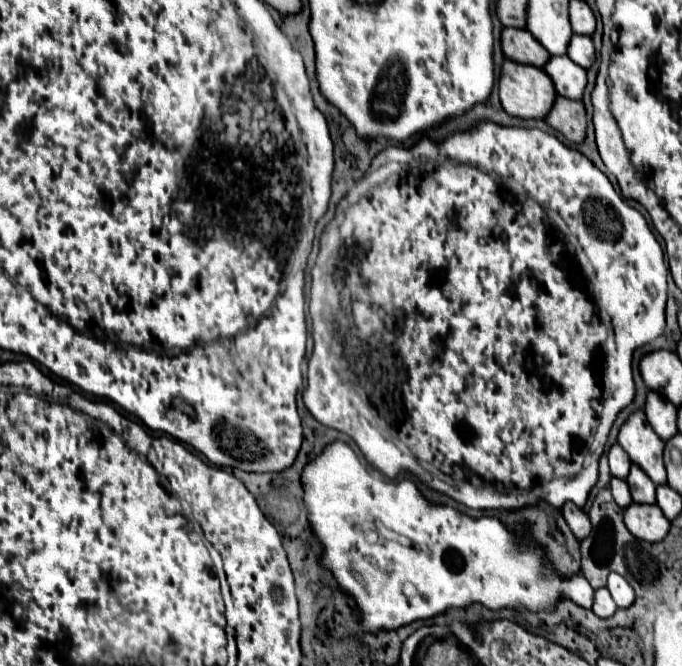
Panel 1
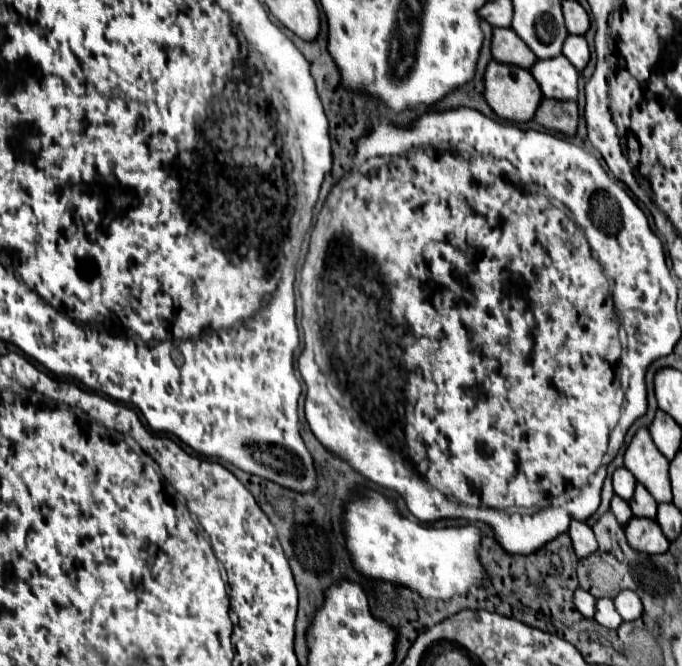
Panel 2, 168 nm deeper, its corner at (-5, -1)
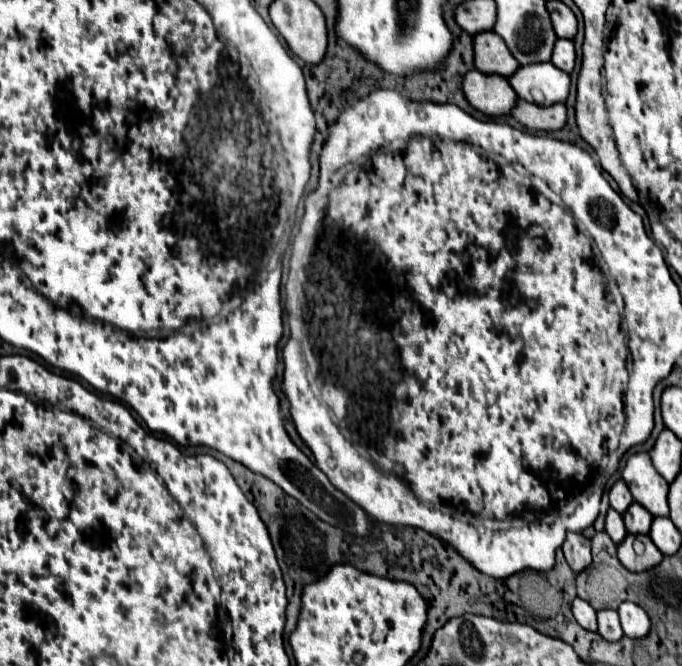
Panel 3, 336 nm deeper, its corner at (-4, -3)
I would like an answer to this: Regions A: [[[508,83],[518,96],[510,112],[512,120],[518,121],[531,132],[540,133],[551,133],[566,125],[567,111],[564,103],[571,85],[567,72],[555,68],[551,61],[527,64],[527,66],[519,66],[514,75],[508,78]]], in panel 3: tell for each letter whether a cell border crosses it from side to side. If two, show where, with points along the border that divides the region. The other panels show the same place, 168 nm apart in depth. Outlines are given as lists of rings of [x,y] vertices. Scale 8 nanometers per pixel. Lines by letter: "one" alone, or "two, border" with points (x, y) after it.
A: two, border (518, 99), (526, 99), (539, 105), (563, 103)

